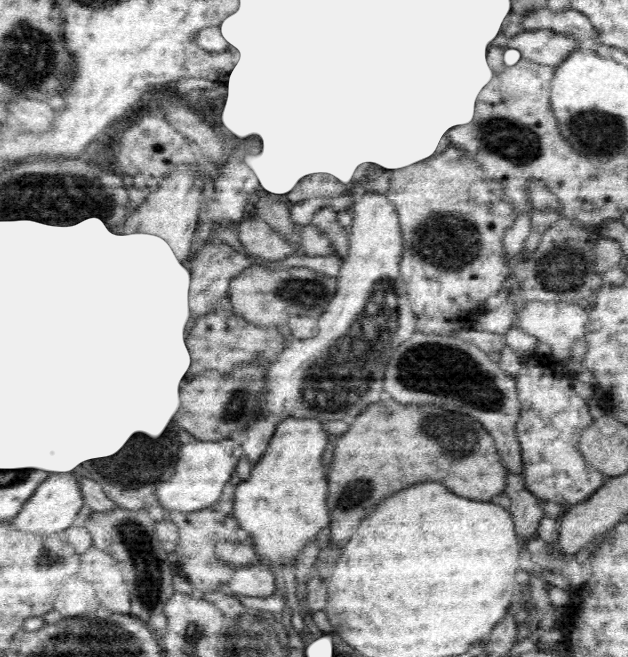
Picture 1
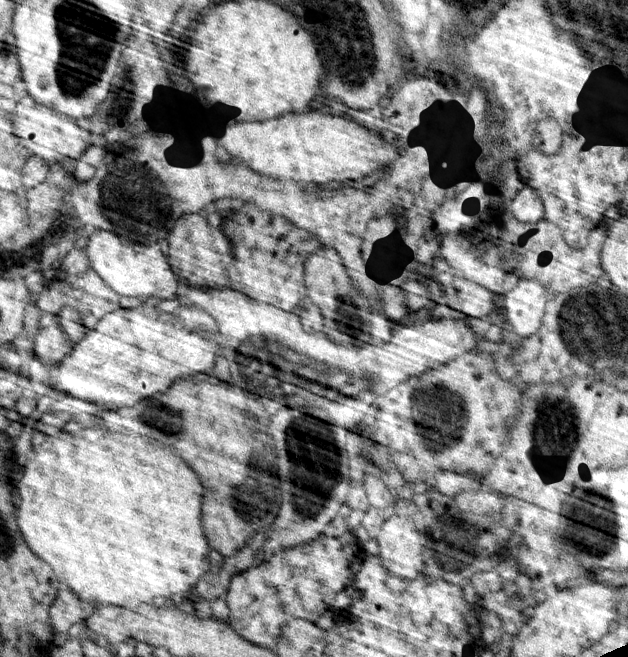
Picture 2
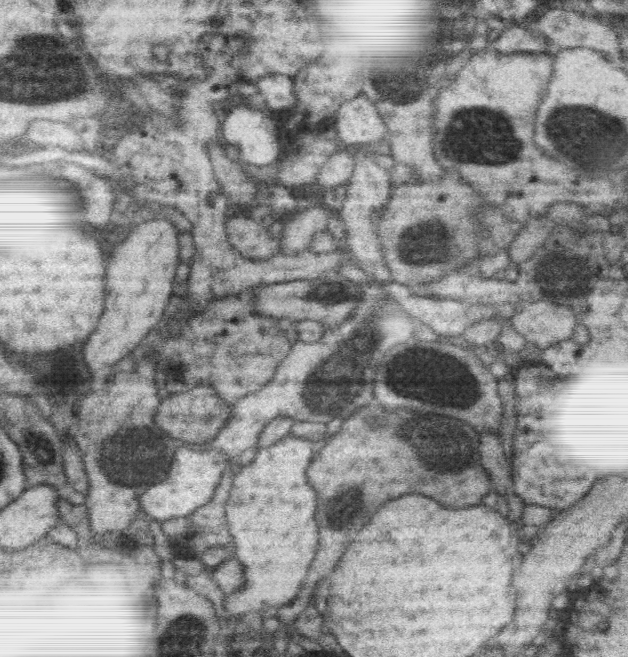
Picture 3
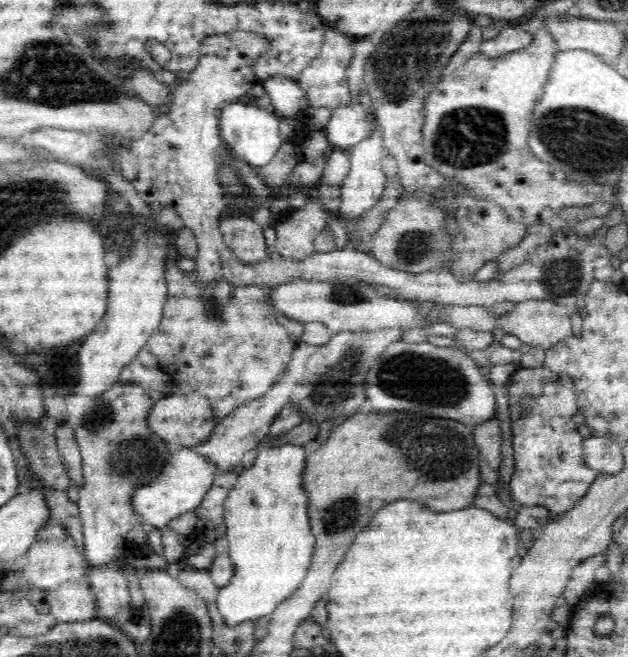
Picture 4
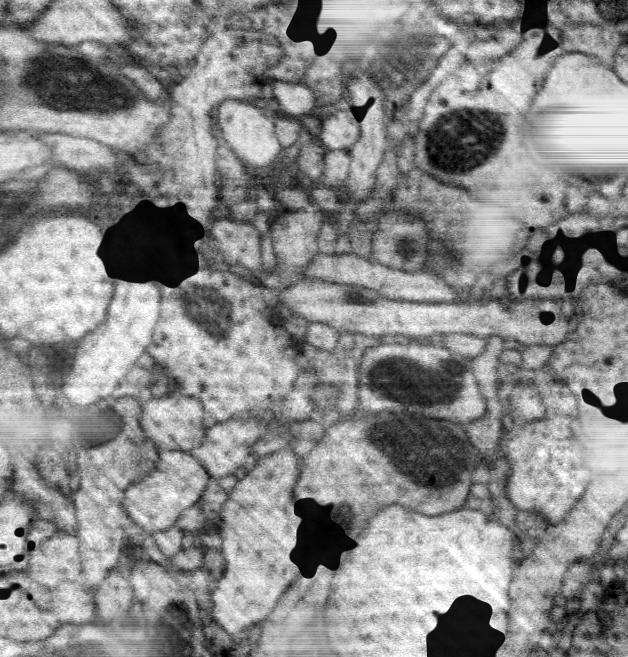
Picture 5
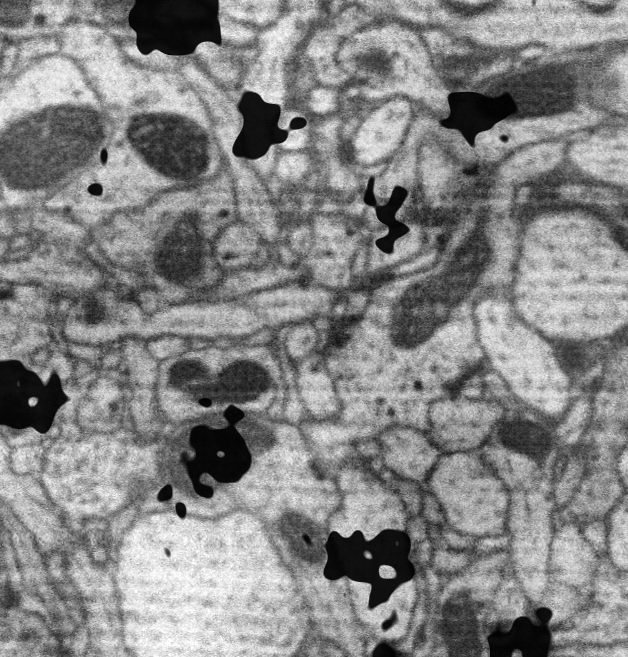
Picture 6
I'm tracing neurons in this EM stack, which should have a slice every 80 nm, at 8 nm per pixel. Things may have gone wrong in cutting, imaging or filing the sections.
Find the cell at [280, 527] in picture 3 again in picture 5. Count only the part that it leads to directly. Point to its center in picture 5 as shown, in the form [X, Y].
[263, 534]

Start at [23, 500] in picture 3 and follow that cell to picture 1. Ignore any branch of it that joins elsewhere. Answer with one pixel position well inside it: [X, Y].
[55, 504]

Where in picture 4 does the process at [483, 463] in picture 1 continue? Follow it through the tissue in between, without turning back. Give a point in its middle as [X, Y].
[371, 460]

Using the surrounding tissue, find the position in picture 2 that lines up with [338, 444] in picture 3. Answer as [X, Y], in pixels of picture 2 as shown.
[214, 390]

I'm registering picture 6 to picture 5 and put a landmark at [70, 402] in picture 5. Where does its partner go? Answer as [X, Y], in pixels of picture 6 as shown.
[557, 402]

